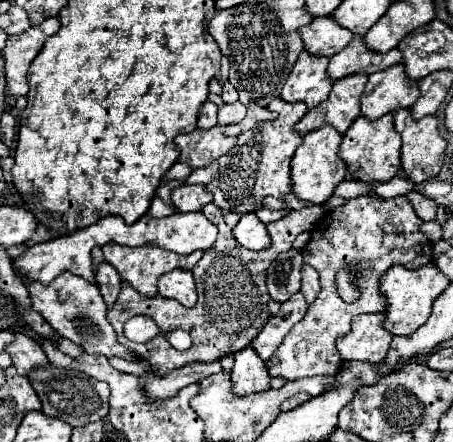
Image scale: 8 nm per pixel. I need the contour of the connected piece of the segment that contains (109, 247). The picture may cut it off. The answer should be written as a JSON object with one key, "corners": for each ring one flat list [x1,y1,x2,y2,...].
{"corners":[[105,244,103,254,105,254,105,260,117,268,121,278,127,280,133,288,137,288,143,296,155,296,157,294,157,278,163,272,169,272,169,270,175,270,175,268,191,270,203,256,203,252,193,252,193,254,181,256,181,254,175,254,175,252,167,252,163,248,155,248,155,244,145,244,141,248,127,248,127,246,121,246,121,244]]}

